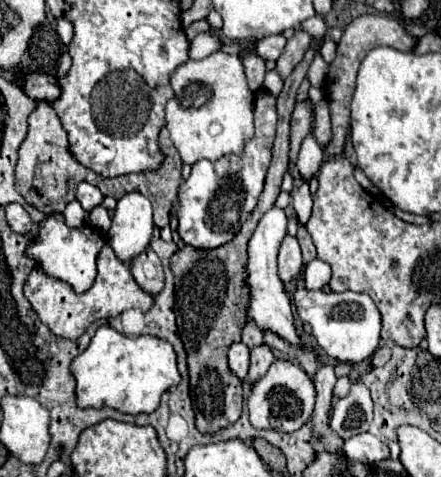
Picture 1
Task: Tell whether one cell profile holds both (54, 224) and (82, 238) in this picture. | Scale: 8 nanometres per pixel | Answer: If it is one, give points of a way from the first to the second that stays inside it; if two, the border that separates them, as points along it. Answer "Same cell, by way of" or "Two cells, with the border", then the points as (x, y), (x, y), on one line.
Same cell, by way of (62, 247), (82, 239)

